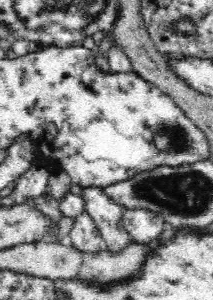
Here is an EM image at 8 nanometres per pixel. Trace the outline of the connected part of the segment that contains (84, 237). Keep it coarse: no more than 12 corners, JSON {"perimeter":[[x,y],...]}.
{"perimeter":[[86,211],[74,217],[73,246],[96,253],[108,249],[99,226]]}

